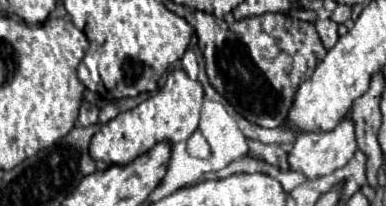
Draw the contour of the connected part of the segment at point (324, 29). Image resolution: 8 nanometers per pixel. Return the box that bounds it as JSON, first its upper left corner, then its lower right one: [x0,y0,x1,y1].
[315,19,339,50]

